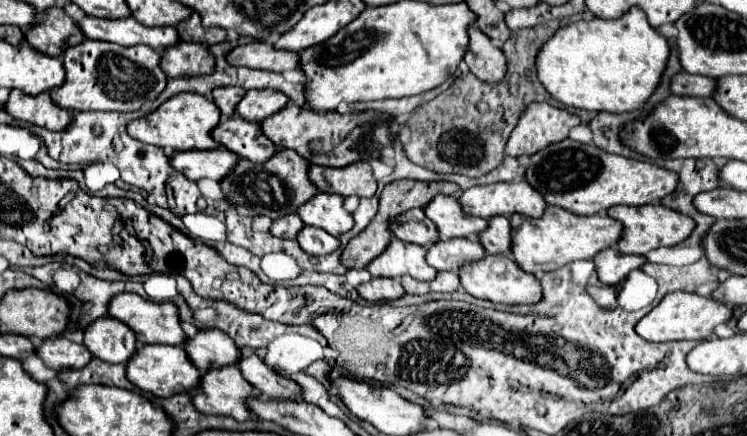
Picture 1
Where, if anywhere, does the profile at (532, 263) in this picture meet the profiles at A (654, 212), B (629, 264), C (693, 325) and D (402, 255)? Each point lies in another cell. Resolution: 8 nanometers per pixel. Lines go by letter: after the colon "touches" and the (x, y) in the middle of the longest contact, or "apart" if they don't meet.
A: touches (618, 222)
B: touches (601, 250)
C: apart
D: apart

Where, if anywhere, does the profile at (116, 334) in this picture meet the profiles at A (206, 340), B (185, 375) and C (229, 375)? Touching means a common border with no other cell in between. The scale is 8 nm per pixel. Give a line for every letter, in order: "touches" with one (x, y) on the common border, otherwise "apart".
A: apart
B: touches (132, 355)
C: apart

